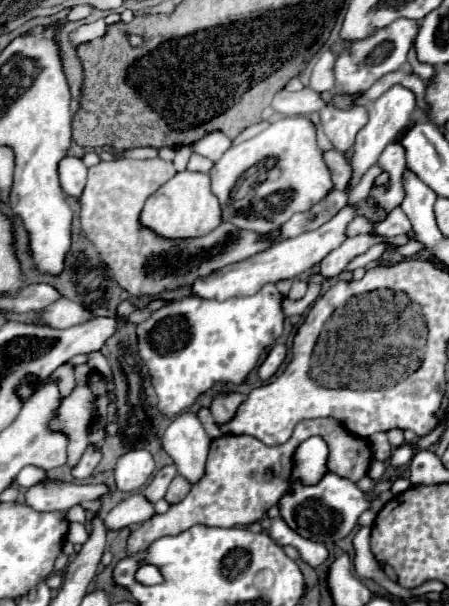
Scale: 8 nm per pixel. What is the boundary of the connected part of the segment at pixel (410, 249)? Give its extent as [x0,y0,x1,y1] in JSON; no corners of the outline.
[397,239,425,257]

